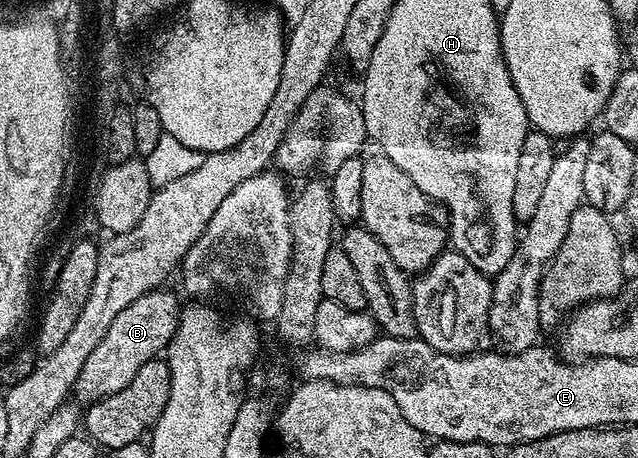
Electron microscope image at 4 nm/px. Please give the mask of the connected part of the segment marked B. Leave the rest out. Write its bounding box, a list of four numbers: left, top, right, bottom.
[75,290,183,404]

